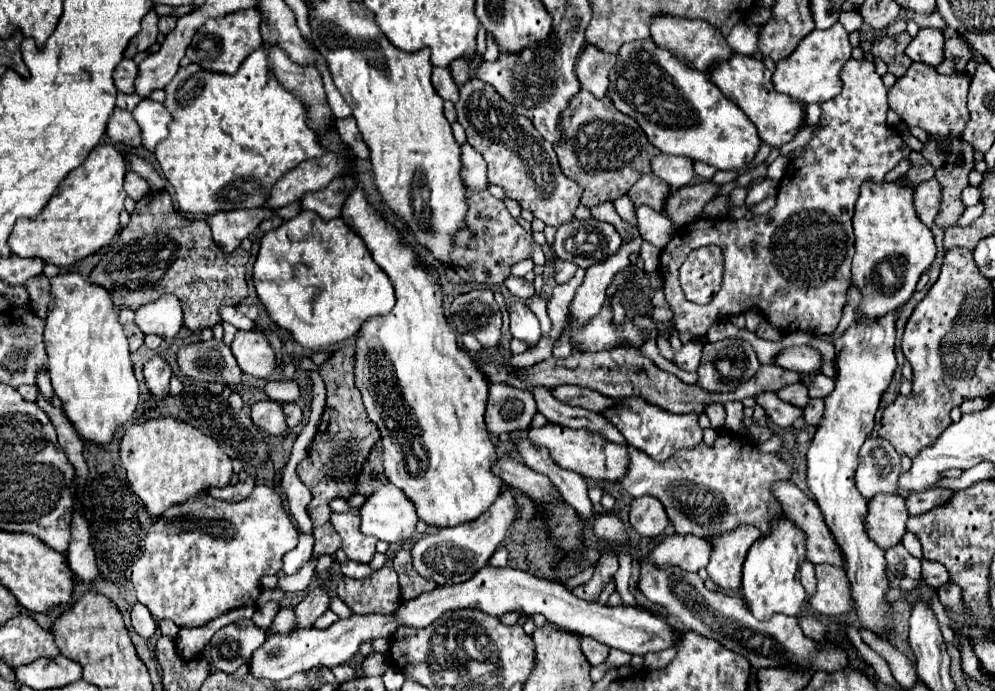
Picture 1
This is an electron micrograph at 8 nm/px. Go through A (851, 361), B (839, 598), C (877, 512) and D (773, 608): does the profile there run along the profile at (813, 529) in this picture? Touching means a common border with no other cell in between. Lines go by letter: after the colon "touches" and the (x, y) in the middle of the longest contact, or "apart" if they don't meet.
A: touches (829, 530)
B: touches (829, 564)
C: apart
D: touches (800, 530)

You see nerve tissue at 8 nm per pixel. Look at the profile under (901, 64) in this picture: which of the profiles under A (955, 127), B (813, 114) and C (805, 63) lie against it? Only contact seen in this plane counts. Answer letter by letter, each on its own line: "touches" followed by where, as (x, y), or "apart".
A: touches (905, 70)
B: apart
C: apart

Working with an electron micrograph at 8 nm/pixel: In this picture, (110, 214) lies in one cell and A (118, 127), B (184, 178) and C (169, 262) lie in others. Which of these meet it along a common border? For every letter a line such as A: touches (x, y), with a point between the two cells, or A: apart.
A: touches (113, 143)
B: apart
C: touches (114, 237)

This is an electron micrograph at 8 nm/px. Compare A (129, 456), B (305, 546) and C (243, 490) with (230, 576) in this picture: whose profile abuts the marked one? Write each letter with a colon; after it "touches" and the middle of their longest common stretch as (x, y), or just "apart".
A: touches (179, 504)
B: touches (290, 551)
C: touches (229, 501)

